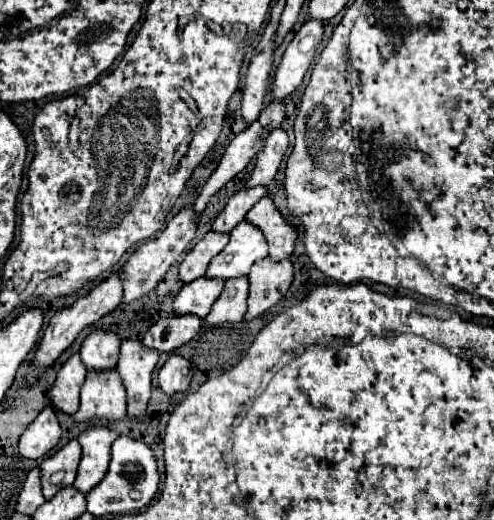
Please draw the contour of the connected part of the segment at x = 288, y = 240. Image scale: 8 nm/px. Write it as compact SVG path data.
M265 195L257 201L257 205L247 213L247 221L257 225L267 243L269 243L269 257L283 259L293 253L297 241L297 227L293 227L277 209L273 199Z

